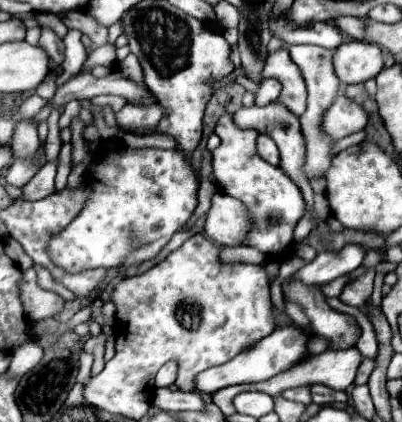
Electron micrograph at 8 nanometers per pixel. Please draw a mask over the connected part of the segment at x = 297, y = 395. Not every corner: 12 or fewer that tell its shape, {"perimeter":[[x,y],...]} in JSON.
{"perimeter":[[294,387],[282,391],[282,397],[290,401],[310,405],[310,391]]}

